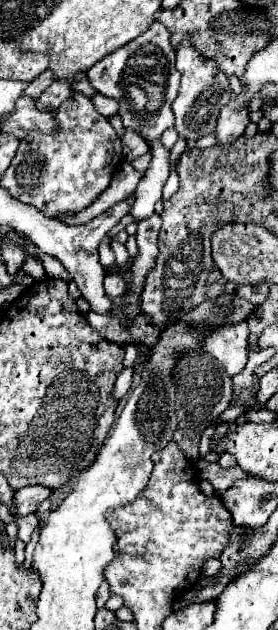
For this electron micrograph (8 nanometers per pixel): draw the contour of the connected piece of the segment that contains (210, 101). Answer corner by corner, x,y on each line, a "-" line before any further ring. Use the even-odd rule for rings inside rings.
183,42
183,46
177,48
177,70
181,72
181,88
179,96
171,104
171,110
175,114
175,130
179,138
195,142
203,134
207,136
215,130
215,116
219,114
219,108
223,108
223,104
227,104
227,100
231,98
231,88
227,76
219,72
217,64
199,56
199,52
189,46
189,42

